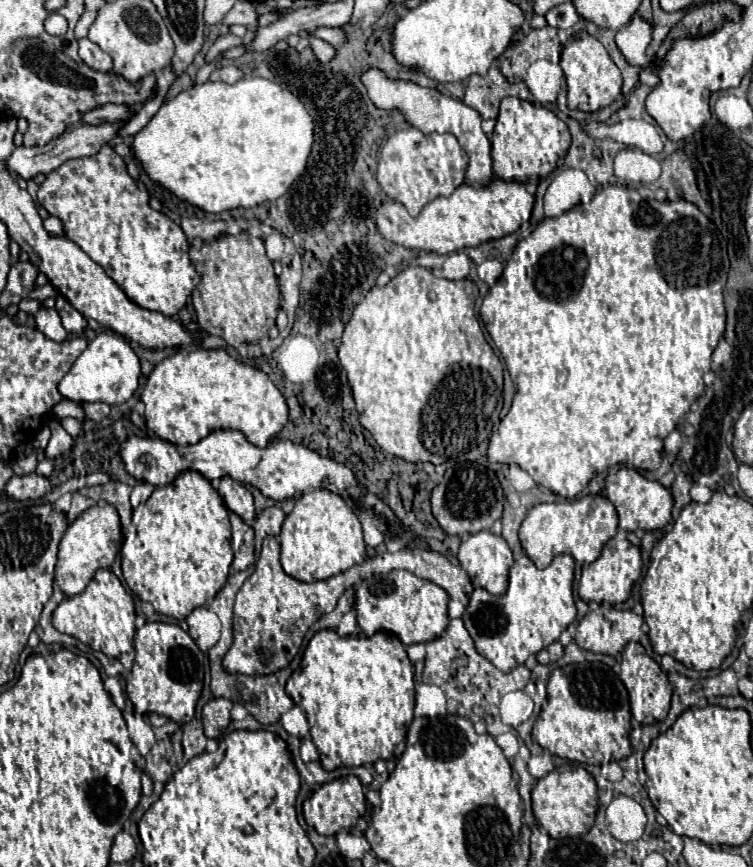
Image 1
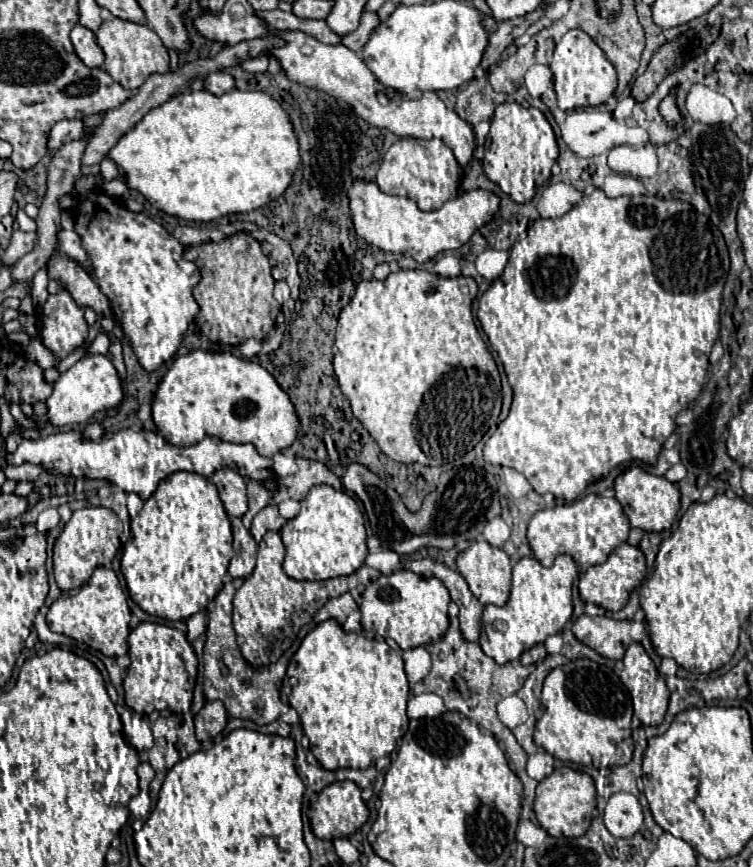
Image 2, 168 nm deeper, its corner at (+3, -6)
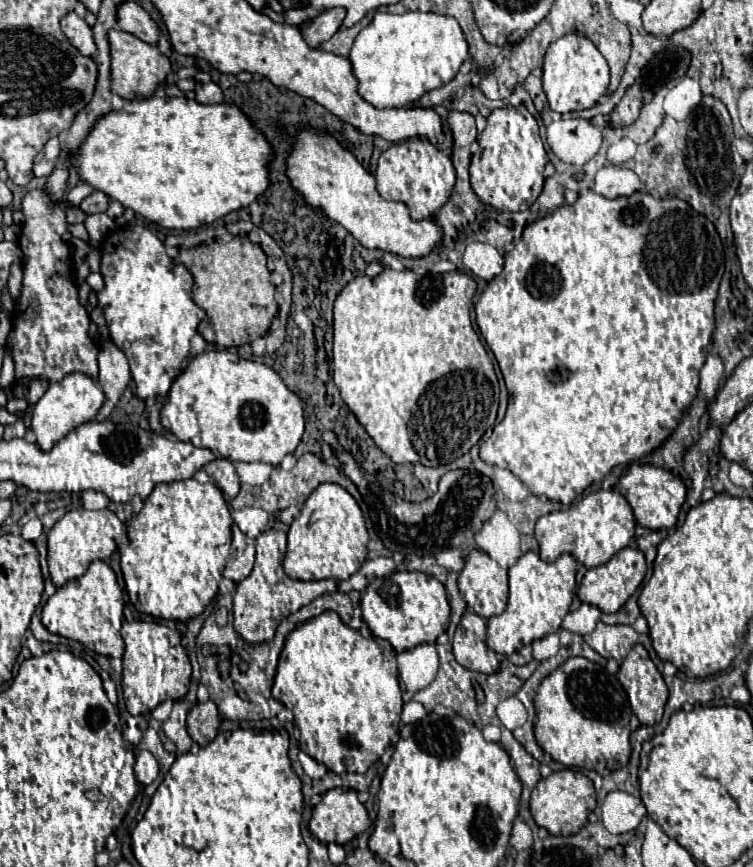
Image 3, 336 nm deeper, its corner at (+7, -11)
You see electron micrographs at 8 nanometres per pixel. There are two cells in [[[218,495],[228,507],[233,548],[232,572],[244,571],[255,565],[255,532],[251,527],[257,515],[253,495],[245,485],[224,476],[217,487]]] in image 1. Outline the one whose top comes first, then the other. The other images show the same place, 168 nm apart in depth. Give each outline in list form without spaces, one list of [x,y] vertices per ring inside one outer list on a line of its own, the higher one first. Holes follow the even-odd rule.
[[[224,476],[217,487],[217,491],[229,511],[235,512],[244,520],[244,523],[252,527],[257,513],[250,490],[240,482],[232,480],[230,476]]]
[[[235,512],[229,515],[231,544],[233,548],[232,572],[244,571],[255,565],[258,554],[255,551],[255,532]]]

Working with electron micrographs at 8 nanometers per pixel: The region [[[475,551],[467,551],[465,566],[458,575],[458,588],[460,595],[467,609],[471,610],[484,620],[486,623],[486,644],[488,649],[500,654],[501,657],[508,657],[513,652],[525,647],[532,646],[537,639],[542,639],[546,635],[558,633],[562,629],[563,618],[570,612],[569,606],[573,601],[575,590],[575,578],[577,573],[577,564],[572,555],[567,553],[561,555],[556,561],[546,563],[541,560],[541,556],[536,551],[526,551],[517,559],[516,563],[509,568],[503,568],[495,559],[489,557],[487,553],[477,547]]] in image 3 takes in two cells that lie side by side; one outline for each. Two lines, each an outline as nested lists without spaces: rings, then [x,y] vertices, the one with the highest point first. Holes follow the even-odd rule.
[[[477,547],[475,551],[467,551],[465,566],[458,575],[458,588],[460,595],[467,609],[471,610],[484,620],[488,620],[494,615],[499,615],[505,611],[508,603],[508,570],[501,567],[495,559],[489,557],[487,553]]]
[[[526,551],[508,570],[508,603],[505,611],[494,615],[486,623],[486,644],[488,649],[508,657],[513,652],[532,646],[537,639],[558,633],[563,618],[570,612],[573,601],[577,564],[572,555],[561,555],[556,561],[546,563],[536,551]]]

